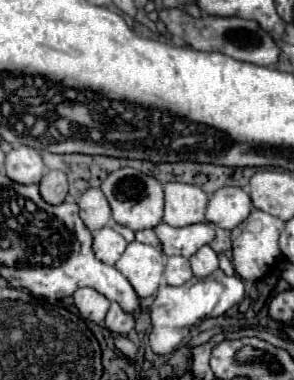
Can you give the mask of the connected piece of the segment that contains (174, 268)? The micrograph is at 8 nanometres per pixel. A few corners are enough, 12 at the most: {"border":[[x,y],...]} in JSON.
{"border":[[169,257],[167,285],[185,285],[193,279],[189,259]]}

